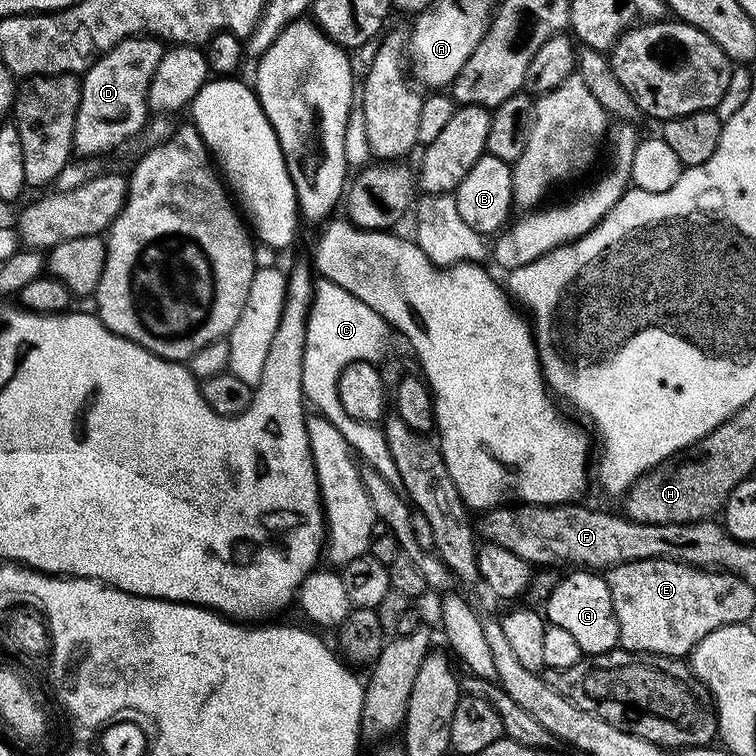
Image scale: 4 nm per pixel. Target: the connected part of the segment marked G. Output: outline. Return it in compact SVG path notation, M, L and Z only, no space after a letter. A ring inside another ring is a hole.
M572 570L568 577L557 579L556 585L546 597L548 624L562 626L562 630L574 637L581 653L597 656L610 652L620 643L618 622L614 614L614 602L610 598L607 579L596 570Z

